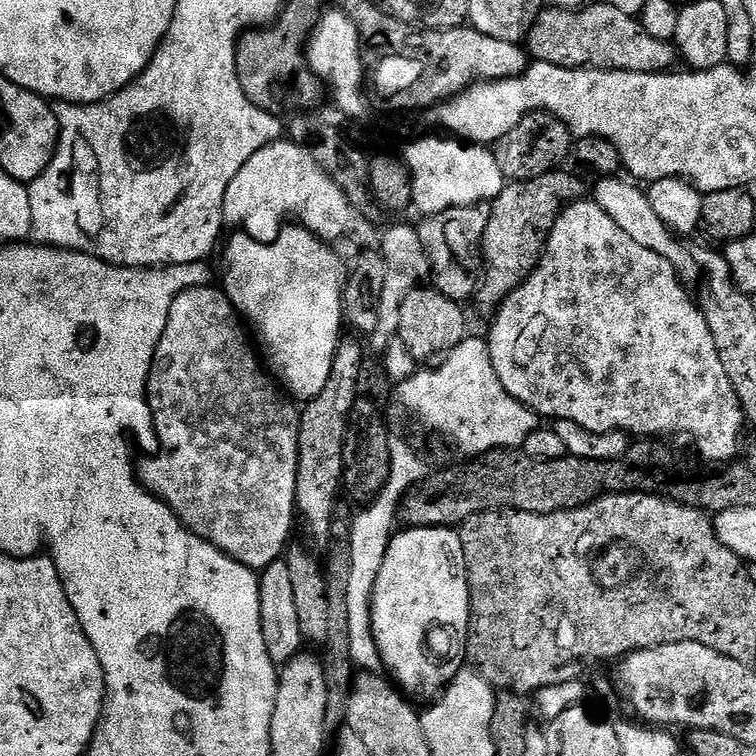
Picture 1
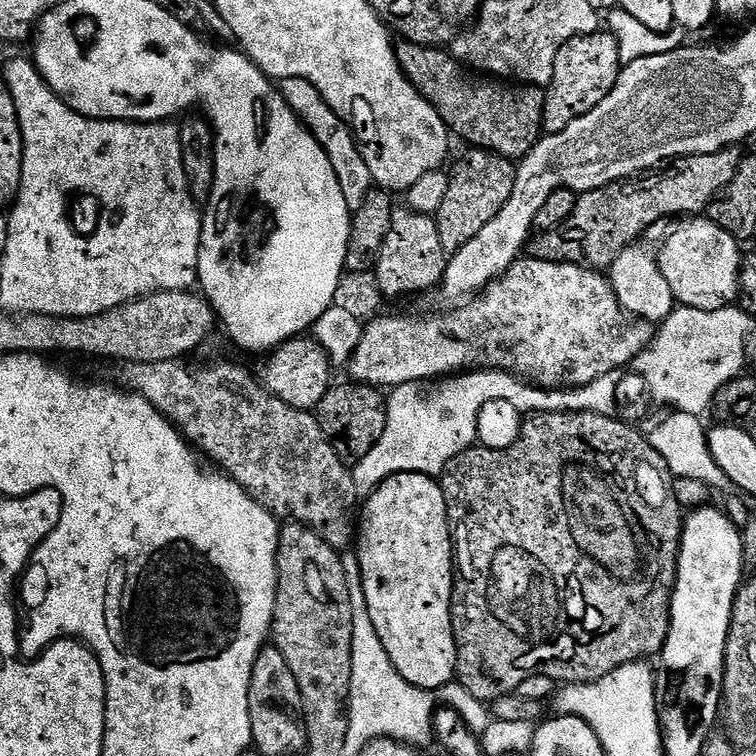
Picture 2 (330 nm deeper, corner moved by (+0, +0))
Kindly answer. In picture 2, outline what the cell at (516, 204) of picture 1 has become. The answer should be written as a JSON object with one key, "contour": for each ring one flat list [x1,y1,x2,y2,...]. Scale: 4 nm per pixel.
{"contour":[[733,146,720,152,686,156,663,170,579,193,570,223,555,232,533,235,526,249,527,255,533,260,580,264,597,270,611,269,618,256,637,243,643,232,650,231,667,216,692,218,707,213,720,191,734,182,745,158,745,153,740,151,739,147]]}

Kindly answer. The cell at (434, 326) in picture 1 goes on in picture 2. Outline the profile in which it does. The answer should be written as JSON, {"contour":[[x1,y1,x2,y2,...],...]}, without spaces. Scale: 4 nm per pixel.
{"contour":[[407,206,397,207,392,213,392,229,386,234,382,258,374,269,380,293,389,301,403,296,416,296,419,292,439,289,448,269,449,253,444,247,435,219,427,212,414,212]]}

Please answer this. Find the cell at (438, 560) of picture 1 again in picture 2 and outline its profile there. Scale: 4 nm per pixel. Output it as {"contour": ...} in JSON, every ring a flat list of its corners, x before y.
{"contour":[[403,472,402,474,394,474,390,478,383,480,379,486,371,493,372,496,362,508,362,523,358,528,358,547,360,546,360,580,364,585,362,585,362,591,364,594,364,599,368,601,368,613,370,618,374,622,374,630,378,630,378,638,382,638,382,646,386,646,386,654,390,654,390,662,394,662,394,666,398,670,398,674,402,674,402,678,406,678,406,682,410,682,414,686,419,688,426,688,429,690,437,690,436,688,444,688,447,686,451,680,455,681,458,676,458,665,460,662,460,650,458,647,458,641,456,639,457,625,454,623,454,616,452,620,452,604,454,608,454,593,458,588,458,572,454,567,454,529,451,520,448,519,448,500,444,496,444,489,442,487,441,481,439,479,433,478,431,476,424,476,420,472]]}

